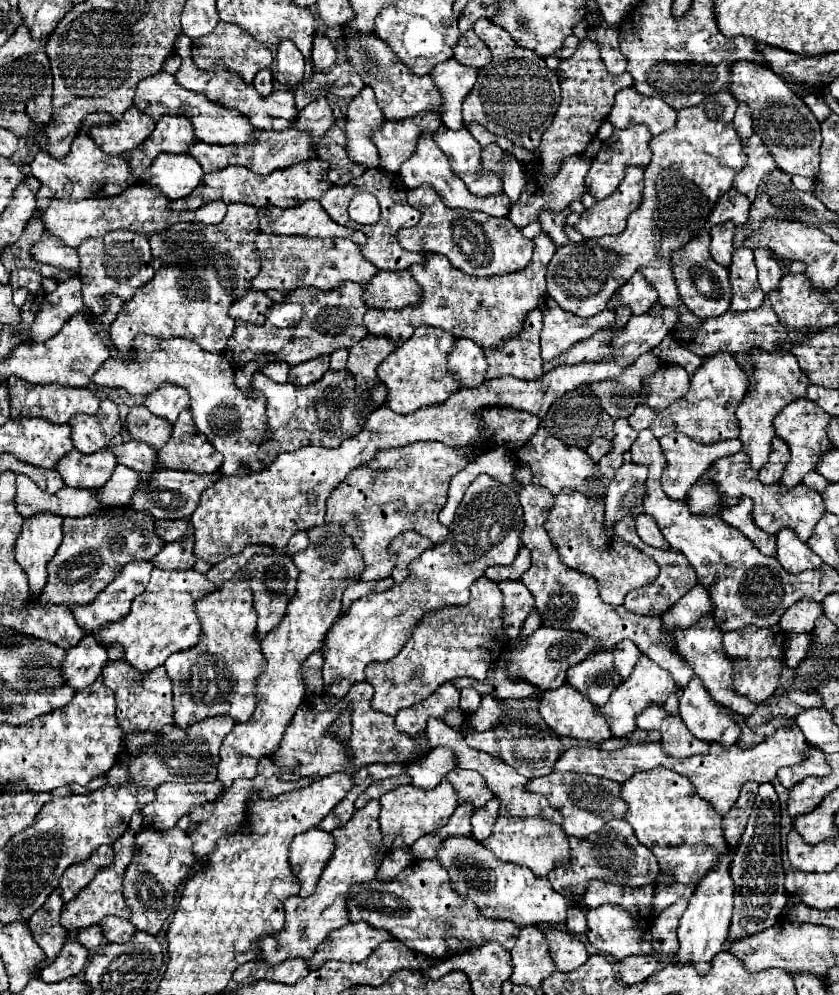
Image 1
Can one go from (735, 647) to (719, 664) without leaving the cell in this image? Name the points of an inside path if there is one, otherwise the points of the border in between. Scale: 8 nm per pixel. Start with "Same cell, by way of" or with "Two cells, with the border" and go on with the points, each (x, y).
Two cells, with the border (724, 632), (724, 651), (733, 661), (733, 664), (735, 664), (733, 690), (742, 697), (747, 697), (754, 703), (759, 704)

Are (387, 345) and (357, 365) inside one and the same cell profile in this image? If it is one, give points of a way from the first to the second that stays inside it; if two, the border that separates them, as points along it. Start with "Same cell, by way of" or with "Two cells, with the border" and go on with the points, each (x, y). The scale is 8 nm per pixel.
Same cell, by way of (368, 350)

